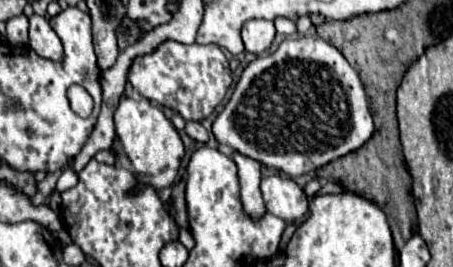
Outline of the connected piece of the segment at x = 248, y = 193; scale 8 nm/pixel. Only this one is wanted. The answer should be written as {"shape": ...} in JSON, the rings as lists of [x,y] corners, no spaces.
{"shape":[[[238,152],[232,154],[232,160],[238,166],[238,180],[240,180],[240,202],[242,210],[246,210],[248,218],[262,218],[266,214],[266,206],[260,194],[260,164],[248,156],[242,156]]]}

